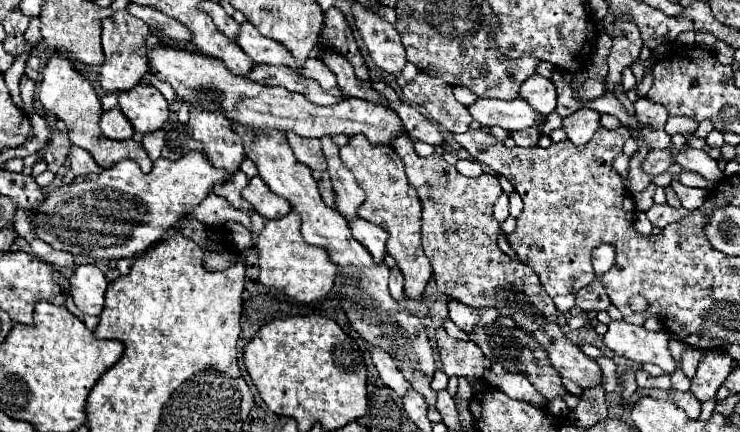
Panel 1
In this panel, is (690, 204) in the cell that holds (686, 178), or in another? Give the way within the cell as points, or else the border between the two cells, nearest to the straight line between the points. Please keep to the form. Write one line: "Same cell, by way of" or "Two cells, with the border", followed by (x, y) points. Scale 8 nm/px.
Two cells, with the border (678, 178), (679, 182), (681, 182), (683, 186), (688, 186), (689, 188), (702, 188), (703, 190), (708, 189)

